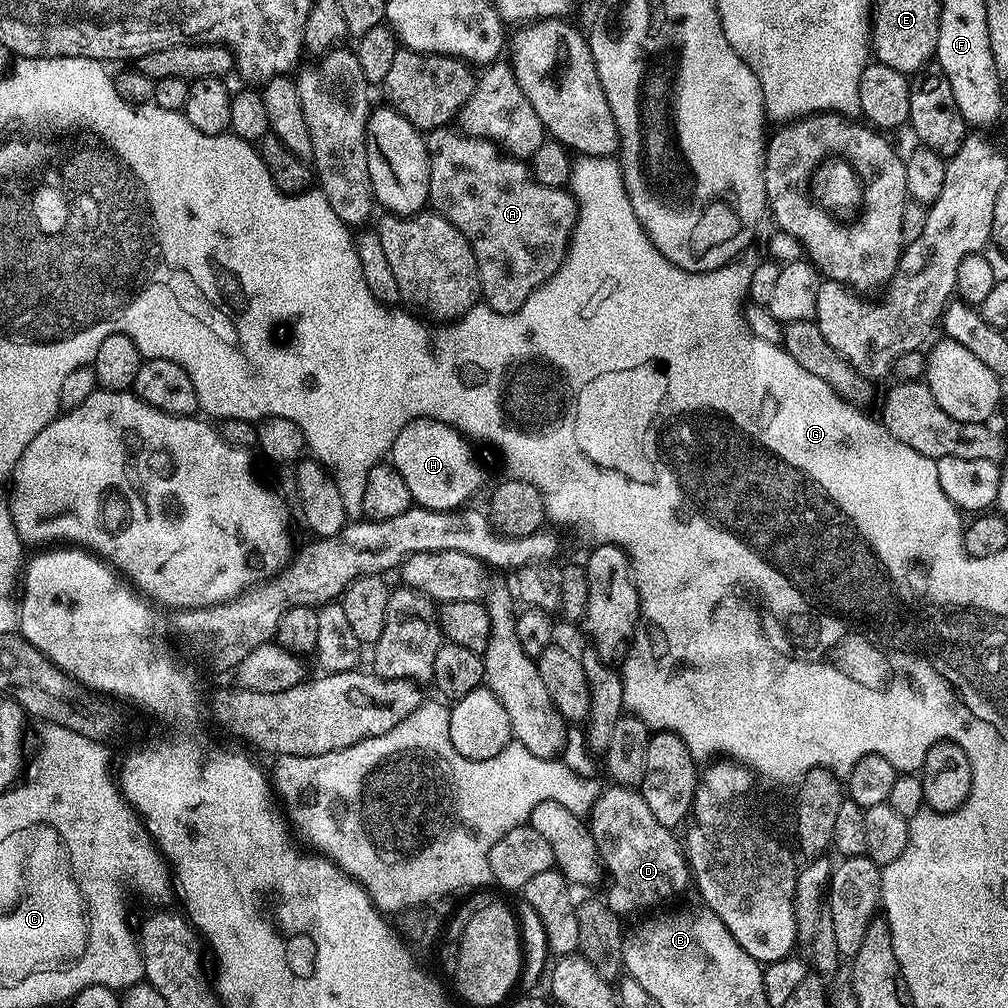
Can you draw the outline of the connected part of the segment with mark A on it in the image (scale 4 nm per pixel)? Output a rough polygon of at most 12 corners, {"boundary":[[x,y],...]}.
{"boundary":[[427,133],[428,204],[510,314],[560,268],[577,203],[491,140]]}

